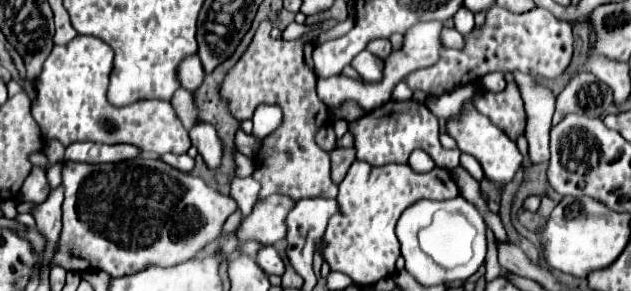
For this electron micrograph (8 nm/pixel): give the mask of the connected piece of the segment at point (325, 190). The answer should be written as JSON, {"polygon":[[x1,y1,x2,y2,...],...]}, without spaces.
{"polygon":[[261,21,253,41,219,85,219,95,229,103,229,111,235,117,251,119,261,103,277,105,283,111,281,125,261,141,261,149,255,157,257,167,251,177,261,185,259,199,265,199,273,193,287,195,295,201,305,197,337,197,337,185,329,175,329,153,319,149,313,139,319,125,323,125,319,117,329,117,331,121,331,113,329,109,325,111,325,103,315,93,317,77,311,59,317,35,335,25,335,21,325,21,319,31,313,31,303,39,283,41,271,39,271,23]]}

